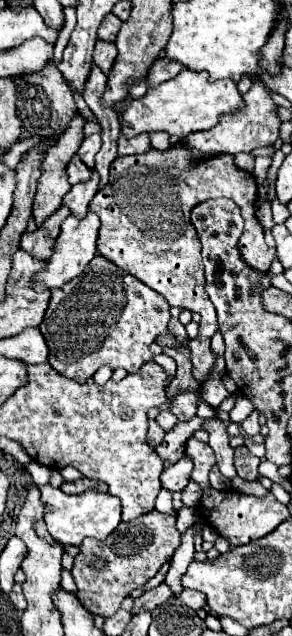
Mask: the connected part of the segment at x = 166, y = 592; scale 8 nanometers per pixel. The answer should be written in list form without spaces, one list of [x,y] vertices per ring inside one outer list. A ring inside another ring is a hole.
[[[162,581],[158,587],[154,587],[154,589],[150,589],[150,591],[146,591],[140,599],[136,599],[134,601],[134,609],[130,611],[130,613],[138,613],[140,609],[146,609],[146,611],[152,611],[154,607],[158,607],[158,605],[162,605],[162,603],[166,603],[170,597],[172,597],[174,593],[172,593],[172,589]]]

